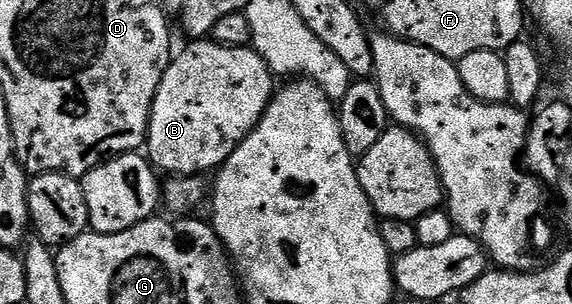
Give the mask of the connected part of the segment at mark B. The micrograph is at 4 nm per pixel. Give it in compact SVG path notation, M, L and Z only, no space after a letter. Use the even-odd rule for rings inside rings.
M192 41L187 45L189 47L181 55L179 52L172 62L169 63L166 73L158 85L158 93L154 97L154 105L152 106L152 116L148 122L147 158L157 172L169 171L167 174L172 177L200 177L205 174L203 171L212 173L219 169L228 160L230 153L234 153L237 145L258 125L262 113L267 109L268 102L272 100L274 94L274 86L272 87L272 80L274 80L273 71L268 67L263 57L254 51L251 46L223 47L211 41Z

